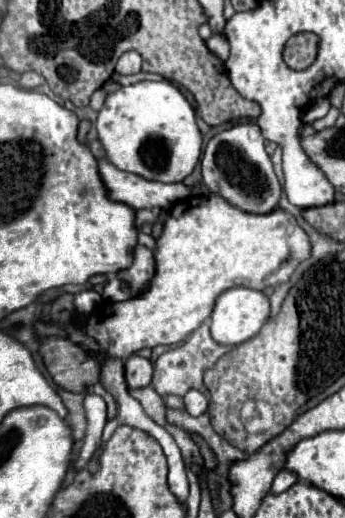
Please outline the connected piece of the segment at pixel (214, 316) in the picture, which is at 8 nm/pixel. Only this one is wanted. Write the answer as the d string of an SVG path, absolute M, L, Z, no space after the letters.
M247 287L227 289L217 297L211 313L211 337L219 345L239 345L257 335L267 317L269 317L269 299L265 293Z

